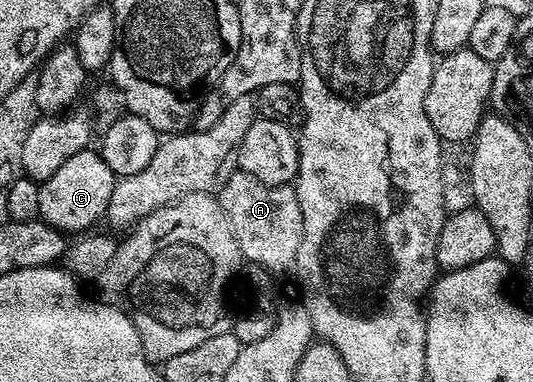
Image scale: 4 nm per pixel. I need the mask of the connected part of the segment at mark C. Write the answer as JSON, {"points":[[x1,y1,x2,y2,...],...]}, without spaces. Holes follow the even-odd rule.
{"points":[[90,148,75,152,67,164,59,167,59,172,47,181,40,183,39,218,47,225,64,232,69,236,77,236,89,232,98,221,104,219,107,204,111,204,111,192,115,176,111,168,101,159,96,149],[81,230,81,231,80,231],[73,234,73,235,72,235]]}

